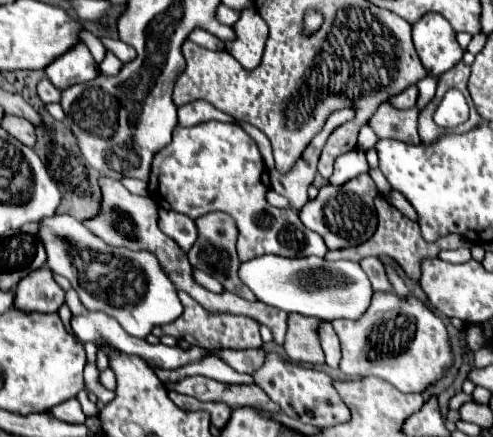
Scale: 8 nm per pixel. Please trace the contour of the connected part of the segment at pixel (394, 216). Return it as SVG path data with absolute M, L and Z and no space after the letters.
M382 197L376 199L376 211L378 211L378 229L376 233L362 245L356 247L348 247L348 249L338 249L338 251L328 251L326 259L328 261L336 261L336 259L350 259L350 261L360 261L368 255L380 257L380 255L388 255L394 261L398 261L402 265L402 269L408 273L408 277L412 277L414 281L420 279L422 271L420 271L420 263L428 257L436 257L442 249L458 249L458 247L472 247L472 243L468 243L466 239L460 239L460 235L448 235L438 239L436 243L426 243L420 235L420 227L416 221L406 219L398 209L394 209L390 203L386 203Z

